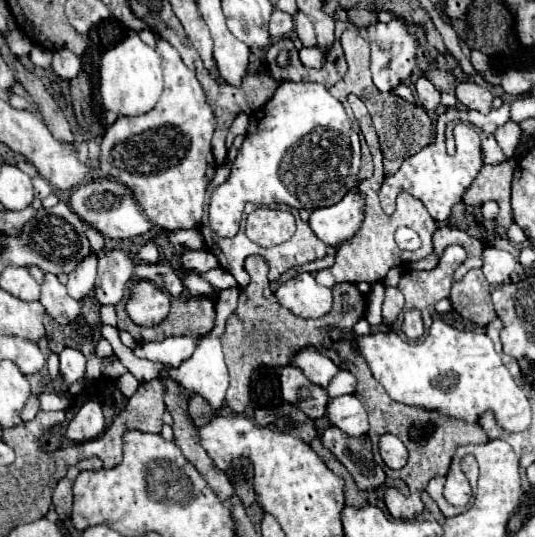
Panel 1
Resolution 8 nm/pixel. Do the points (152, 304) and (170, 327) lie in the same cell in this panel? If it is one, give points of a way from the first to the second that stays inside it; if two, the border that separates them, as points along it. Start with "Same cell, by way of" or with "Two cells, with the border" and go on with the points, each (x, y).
Two cells, with the border (126, 311), (135, 325), (140, 327), (156, 327), (169, 315), (171, 308), (170, 296)

